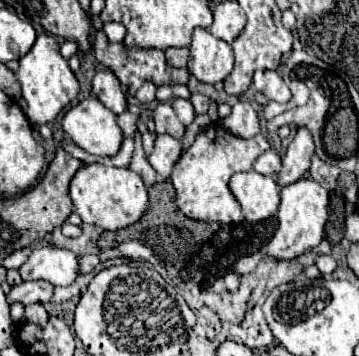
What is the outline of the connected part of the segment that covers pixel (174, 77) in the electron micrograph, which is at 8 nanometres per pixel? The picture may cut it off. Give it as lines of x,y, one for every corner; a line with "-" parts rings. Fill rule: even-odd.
101,30
95,32
93,36
93,56
95,60
109,68
119,80
121,84
125,86
125,90
133,96
145,80
153,82
155,86
165,86
165,84
187,84
189,82
189,70
187,68
175,68
175,66
169,66
167,60
165,60
165,52
163,50
137,50
137,48
125,48
123,44
111,44
107,42
105,34

